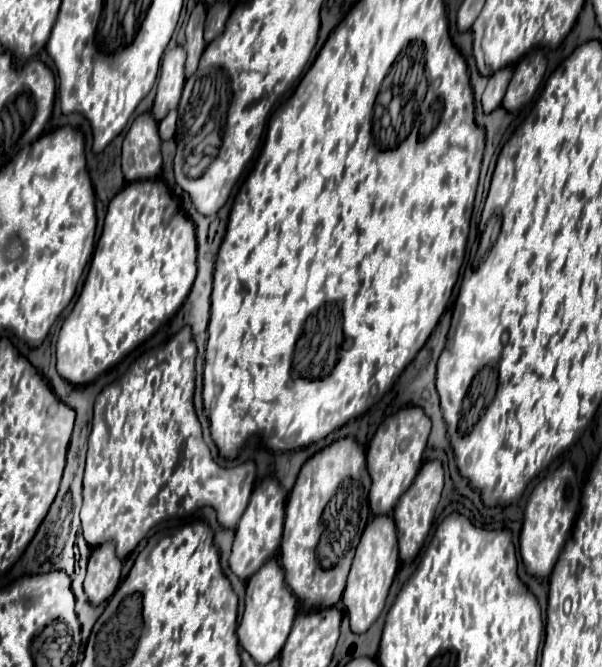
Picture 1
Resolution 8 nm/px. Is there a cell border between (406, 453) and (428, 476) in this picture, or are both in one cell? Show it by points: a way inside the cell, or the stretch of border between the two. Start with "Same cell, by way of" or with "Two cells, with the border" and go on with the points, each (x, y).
Two cells, with the border (392, 516), (397, 503), (409, 490), (425, 462)

